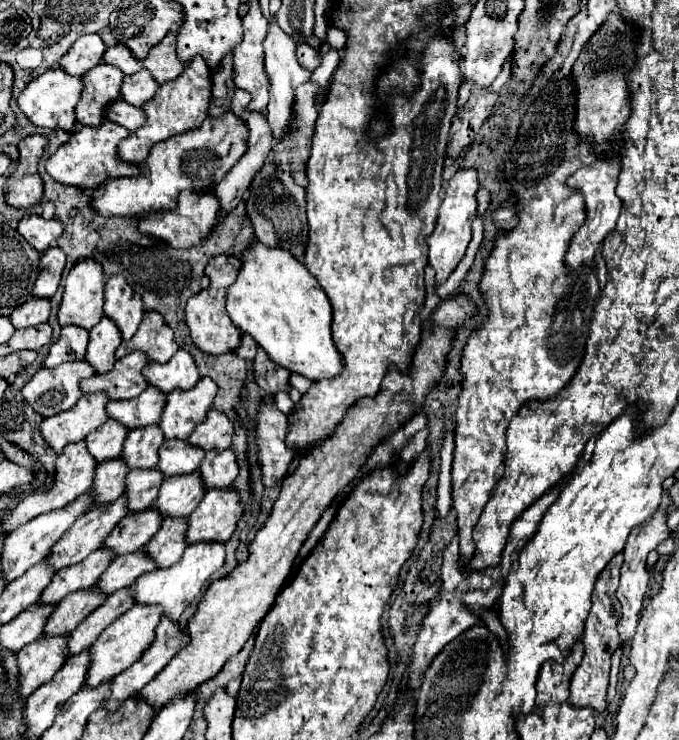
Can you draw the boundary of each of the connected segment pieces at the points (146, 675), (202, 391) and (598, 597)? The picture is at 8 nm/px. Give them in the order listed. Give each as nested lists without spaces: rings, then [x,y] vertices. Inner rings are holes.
[[[167,616],[161,618],[161,624],[155,630],[155,640],[151,648],[127,670],[113,678],[111,696],[107,698],[107,708],[115,710],[125,698],[137,694],[149,680],[155,678],[165,664],[185,646],[189,644],[189,634]]]
[[[201,378],[189,390],[173,390],[167,394],[167,406],[163,410],[159,428],[165,438],[187,438],[197,424],[201,424],[213,404],[217,384],[209,378]]]
[[[595,588],[593,590],[593,608],[585,620],[585,632],[583,632],[585,656],[571,678],[569,702],[573,702],[575,706],[591,706],[593,710],[599,710],[599,712],[603,712],[607,708],[605,692],[607,692],[607,684],[609,684],[611,656],[619,648],[619,642],[621,642],[619,632],[617,632],[617,624],[621,618],[621,604],[613,590],[615,588]]]

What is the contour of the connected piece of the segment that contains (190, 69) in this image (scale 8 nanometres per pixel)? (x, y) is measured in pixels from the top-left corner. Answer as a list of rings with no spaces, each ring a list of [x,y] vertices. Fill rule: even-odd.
[[[195,56],[189,62],[189,66],[183,70],[181,76],[159,86],[155,98],[143,106],[143,110],[147,114],[147,124],[119,144],[119,156],[125,162],[141,164],[149,156],[149,150],[153,144],[167,140],[169,136],[183,134],[189,128],[197,128],[197,124],[201,124],[207,118],[209,106],[211,106],[211,88],[213,88],[209,70],[211,68],[205,64],[205,60],[201,56]]]

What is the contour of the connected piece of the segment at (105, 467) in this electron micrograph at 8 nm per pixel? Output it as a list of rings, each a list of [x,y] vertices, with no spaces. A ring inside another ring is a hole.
[[[123,458],[105,460],[97,466],[97,480],[93,482],[93,494],[97,496],[97,504],[109,504],[117,500],[125,492],[125,478],[129,474],[129,466]]]

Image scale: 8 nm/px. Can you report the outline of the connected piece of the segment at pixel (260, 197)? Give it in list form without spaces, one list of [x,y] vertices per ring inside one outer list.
[[[267,162],[253,178],[249,192],[245,194],[245,206],[247,206],[247,216],[255,228],[255,236],[261,244],[269,248],[281,246],[293,252],[293,256],[299,262],[303,262],[305,258],[303,254],[309,242],[309,224],[305,216],[305,188],[297,186],[291,174],[281,172],[277,164]]]

